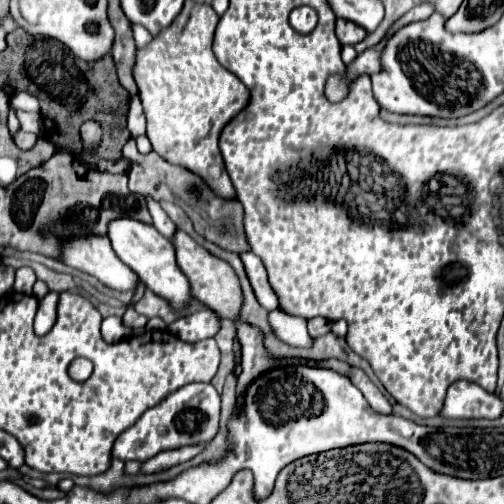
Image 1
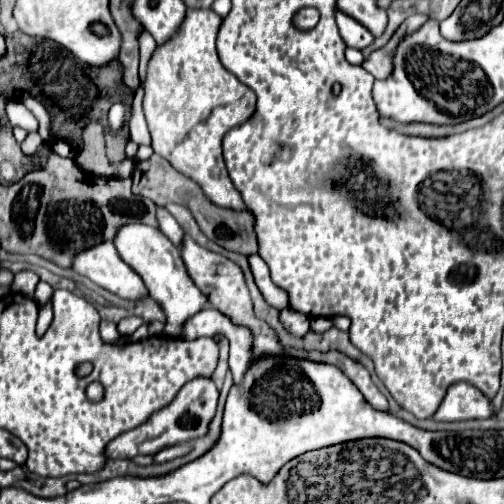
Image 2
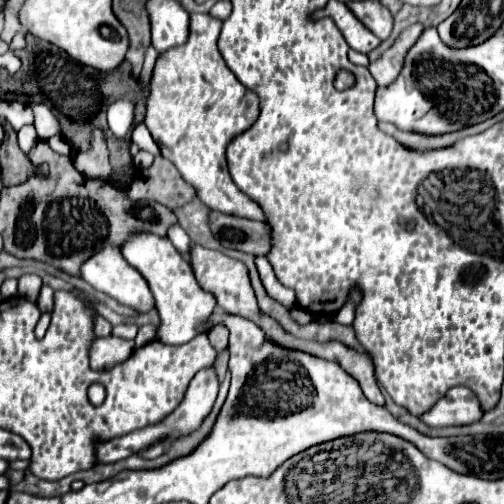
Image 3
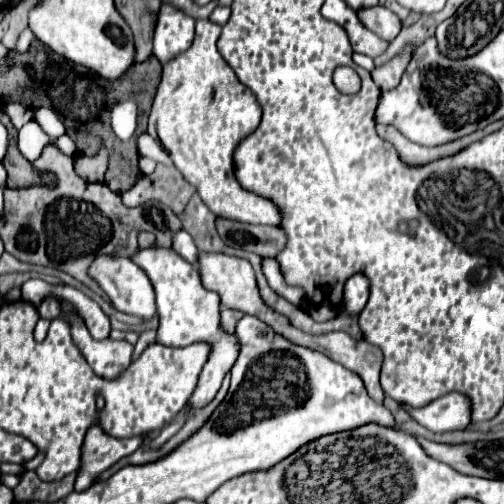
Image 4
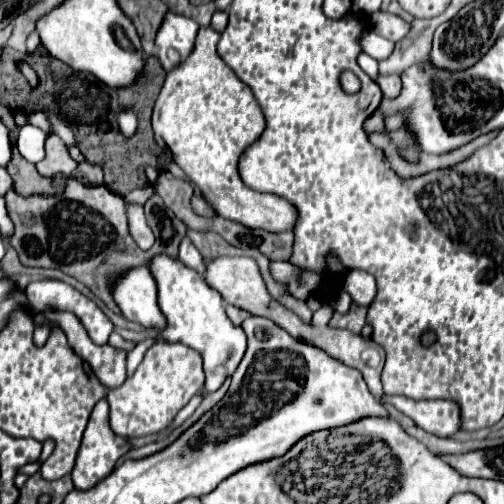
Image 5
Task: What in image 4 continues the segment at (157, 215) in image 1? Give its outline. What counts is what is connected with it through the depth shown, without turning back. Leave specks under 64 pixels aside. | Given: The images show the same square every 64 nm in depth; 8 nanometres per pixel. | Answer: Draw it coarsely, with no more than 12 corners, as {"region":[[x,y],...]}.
{"region":[[188,232],[174,236],[174,252],[198,264],[198,248]]}

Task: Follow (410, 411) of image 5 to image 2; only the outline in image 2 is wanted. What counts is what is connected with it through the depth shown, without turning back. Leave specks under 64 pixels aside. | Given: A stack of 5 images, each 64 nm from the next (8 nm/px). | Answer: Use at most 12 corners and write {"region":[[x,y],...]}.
{"region":[[458,382],[432,414],[436,422],[492,416],[478,388]]}

